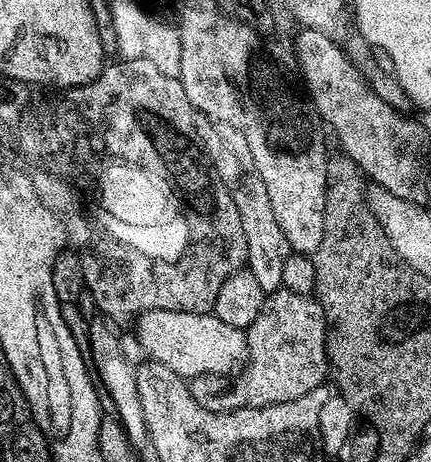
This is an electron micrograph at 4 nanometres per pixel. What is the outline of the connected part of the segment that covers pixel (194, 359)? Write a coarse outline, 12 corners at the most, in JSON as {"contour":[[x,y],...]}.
{"contour":[[211,312],[135,318],[152,361],[186,380],[232,371],[244,331]]}

